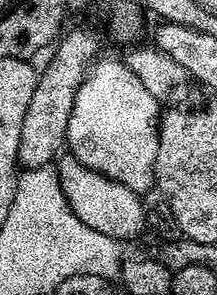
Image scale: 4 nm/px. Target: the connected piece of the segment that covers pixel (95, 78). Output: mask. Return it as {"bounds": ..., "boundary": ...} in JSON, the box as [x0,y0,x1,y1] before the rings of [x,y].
{"bounds":[64,60,159,195],"boundary":[[[98,60],[79,86],[67,121],[64,144],[79,163],[123,183],[138,195],[155,185],[159,99],[139,83],[124,60]]]}

